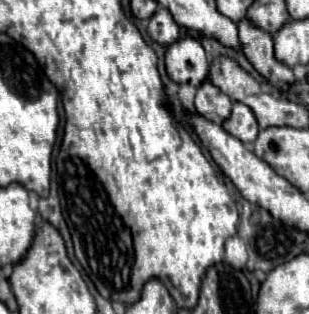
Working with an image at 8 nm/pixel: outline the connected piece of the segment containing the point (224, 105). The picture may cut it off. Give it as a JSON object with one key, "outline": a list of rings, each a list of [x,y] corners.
{"outline":[[[207,80],[197,88],[195,110],[199,116],[203,116],[215,124],[223,124],[231,114],[231,98],[227,94],[223,94],[221,90],[217,90]]]}

